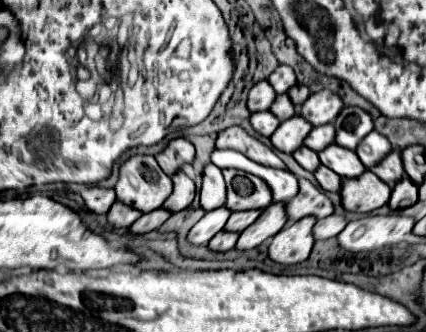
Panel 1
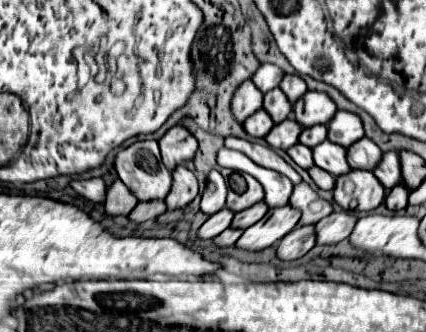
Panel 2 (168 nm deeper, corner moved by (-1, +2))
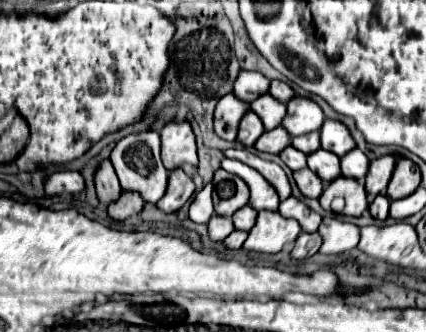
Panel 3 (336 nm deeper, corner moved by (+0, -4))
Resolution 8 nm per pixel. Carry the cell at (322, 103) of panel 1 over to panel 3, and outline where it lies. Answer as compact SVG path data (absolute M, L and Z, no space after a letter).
M295 96L287 104L287 116L283 118L281 126L295 138L301 134L321 130L323 120L325 120L325 114L315 100L311 100L309 96Z

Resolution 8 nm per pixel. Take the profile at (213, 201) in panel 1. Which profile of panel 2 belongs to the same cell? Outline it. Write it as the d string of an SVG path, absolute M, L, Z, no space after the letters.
M212 170L208 174L206 188L202 192L200 210L204 214L208 214L208 216L212 216L216 210L222 210L224 208L224 202L226 202L226 192L228 192L228 186L226 186L222 174L218 170Z

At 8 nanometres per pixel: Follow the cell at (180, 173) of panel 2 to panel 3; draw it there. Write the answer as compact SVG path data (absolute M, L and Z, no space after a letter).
M177 168L177 170L169 172L167 192L157 202L157 208L161 208L163 212L177 212L187 200L191 200L193 194L195 194L193 180L181 168Z

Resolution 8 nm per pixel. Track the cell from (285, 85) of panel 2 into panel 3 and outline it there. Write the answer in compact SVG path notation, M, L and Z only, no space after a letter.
M273 80L273 82L271 82L271 88L269 88L269 94L275 96L275 98L277 98L279 102L283 102L283 104L287 104L287 102L295 96L293 88L291 88L287 82L283 82L283 80Z

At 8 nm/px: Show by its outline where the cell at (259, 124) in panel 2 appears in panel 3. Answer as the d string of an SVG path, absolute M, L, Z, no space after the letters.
M249 110L249 112L243 116L243 120L241 120L237 140L239 140L243 146L253 146L263 132L265 132L263 122L259 120L259 116L255 116L255 114Z

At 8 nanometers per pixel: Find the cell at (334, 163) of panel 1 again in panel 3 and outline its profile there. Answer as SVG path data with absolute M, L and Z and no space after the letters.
M317 150L307 156L307 166L325 182L333 182L335 178L341 176L341 166L339 166L339 156L327 152L327 150Z

